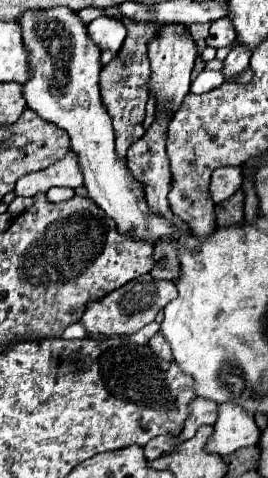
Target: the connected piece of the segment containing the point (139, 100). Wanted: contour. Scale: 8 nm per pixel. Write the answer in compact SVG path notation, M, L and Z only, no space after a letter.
M124 22L128 36L118 52L118 56L106 64L100 72L100 96L106 106L116 134L116 154L118 158L126 156L126 150L144 134L142 122L146 116L148 102L148 78L150 77L150 62L147 56L148 42L162 32L162 24L146 24L144 22Z

